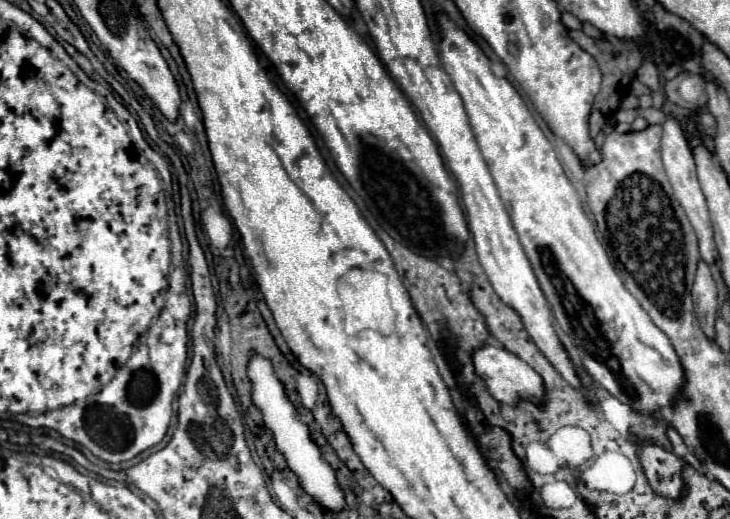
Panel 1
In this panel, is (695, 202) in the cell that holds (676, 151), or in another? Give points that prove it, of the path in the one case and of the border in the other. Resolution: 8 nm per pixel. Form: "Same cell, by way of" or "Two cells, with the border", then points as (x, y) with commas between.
Same cell, by way of (683, 177)

